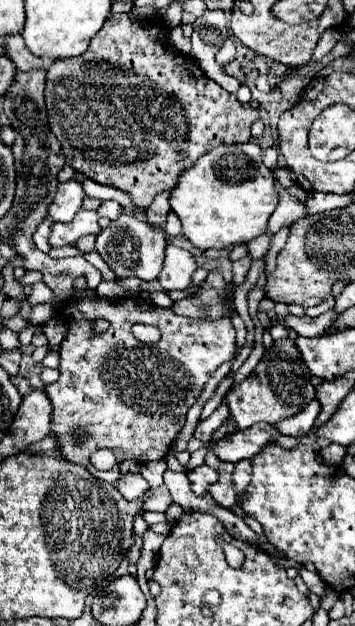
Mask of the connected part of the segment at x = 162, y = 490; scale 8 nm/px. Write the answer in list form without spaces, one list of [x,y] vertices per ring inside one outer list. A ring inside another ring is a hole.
[[[161,485],[151,491],[151,497],[143,503],[143,509],[145,511],[167,511],[171,503],[173,503],[173,499],[171,499],[167,485]]]

